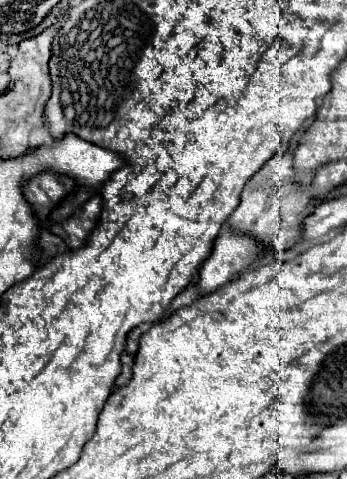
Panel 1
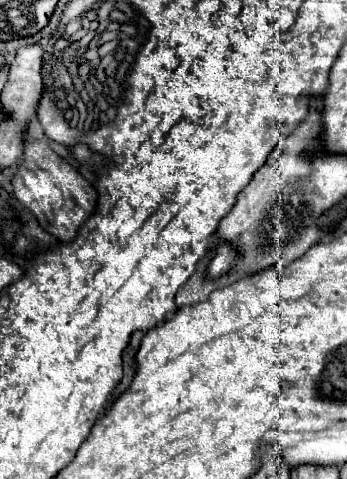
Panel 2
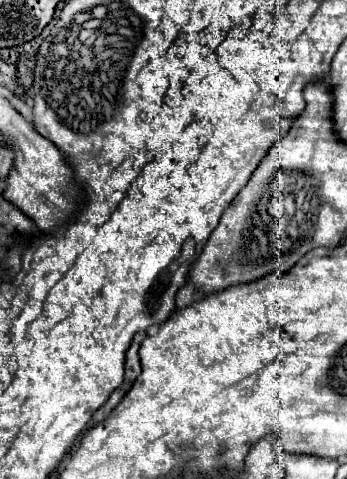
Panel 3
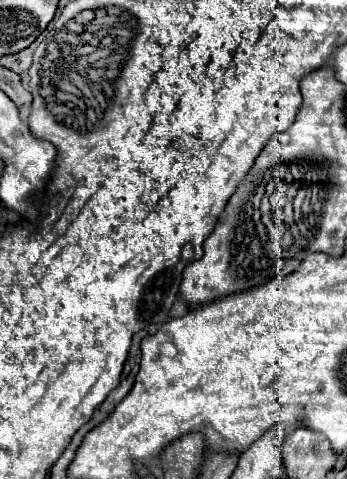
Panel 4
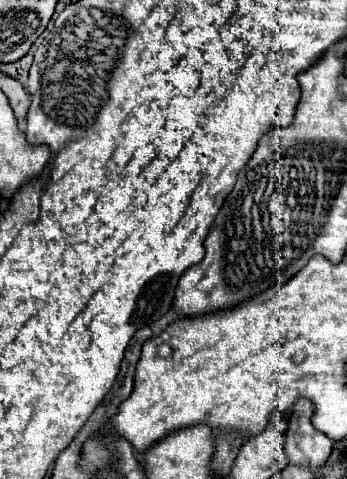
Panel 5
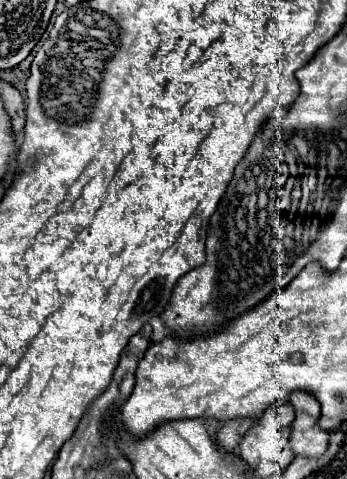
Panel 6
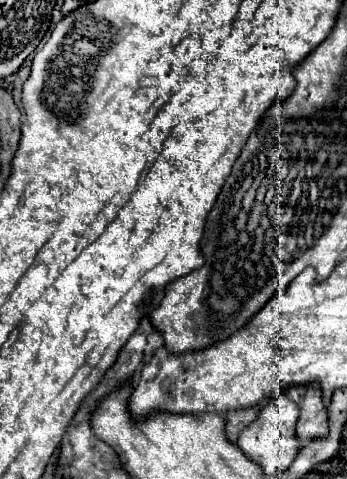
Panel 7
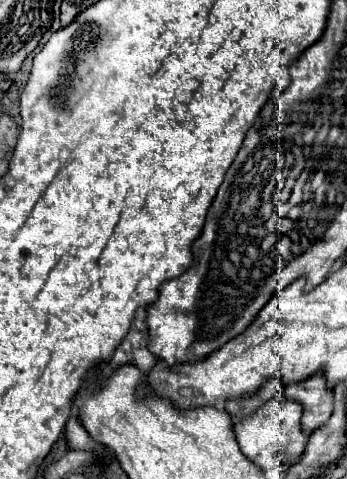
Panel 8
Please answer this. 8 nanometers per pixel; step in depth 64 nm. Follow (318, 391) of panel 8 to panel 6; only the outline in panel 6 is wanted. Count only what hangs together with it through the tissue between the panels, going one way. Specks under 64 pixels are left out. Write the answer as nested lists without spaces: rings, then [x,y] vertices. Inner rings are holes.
[[[294,392],[290,404],[296,412],[290,432],[290,448],[294,456],[320,458],[328,450],[328,432],[318,426],[320,404],[306,392]]]

